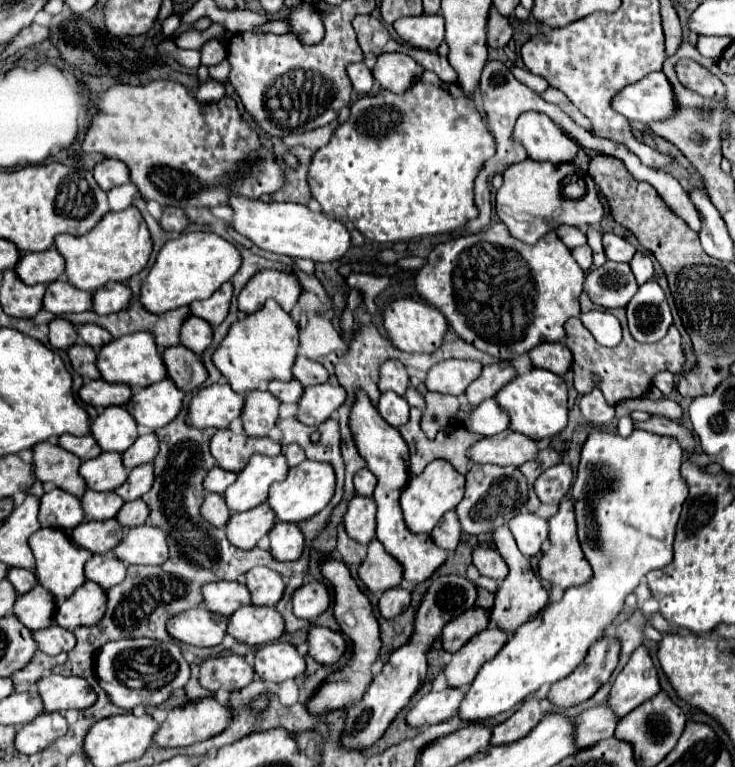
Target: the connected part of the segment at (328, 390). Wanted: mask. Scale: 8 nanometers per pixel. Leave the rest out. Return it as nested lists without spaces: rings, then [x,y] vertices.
[[[336,383],[312,385],[312,389],[304,389],[304,395],[298,403],[298,419],[304,425],[320,425],[346,401],[344,389]]]

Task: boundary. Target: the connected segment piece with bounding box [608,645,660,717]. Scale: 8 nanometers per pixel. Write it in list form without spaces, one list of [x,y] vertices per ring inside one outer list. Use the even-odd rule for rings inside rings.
[[[640,645],[626,667],[618,673],[612,691],[610,691],[610,705],[618,717],[628,715],[632,709],[642,705],[646,699],[652,699],[660,691],[660,677],[650,657],[646,645]]]

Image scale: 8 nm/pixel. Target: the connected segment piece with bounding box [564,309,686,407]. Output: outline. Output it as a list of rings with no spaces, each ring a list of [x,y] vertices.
[[[610,309],[608,313],[612,313],[614,317],[618,317],[618,321],[622,323],[624,329],[624,339],[620,341],[620,345],[616,347],[604,347],[600,345],[592,333],[582,325],[582,321],[578,317],[572,317],[564,329],[566,329],[566,345],[568,349],[574,353],[574,363],[572,363],[572,373],[574,373],[574,389],[580,395],[590,393],[590,373],[598,373],[602,383],[600,389],[608,401],[608,405],[618,405],[620,401],[626,399],[640,399],[642,395],[646,395],[652,387],[652,379],[656,373],[660,371],[674,371],[674,373],[682,373],[684,371],[684,351],[682,351],[682,337],[680,331],[672,325],[672,329],[668,331],[668,335],[664,337],[664,341],[658,341],[656,345],[640,345],[628,331],[626,327],[626,309]]]

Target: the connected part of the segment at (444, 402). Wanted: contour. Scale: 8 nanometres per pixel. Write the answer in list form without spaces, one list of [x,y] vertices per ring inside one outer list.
[[[426,391],[426,409],[422,415],[422,431],[434,439],[434,435],[452,423],[452,419],[456,419],[456,411],[460,407],[458,399],[452,395],[442,395],[442,393],[432,393]]]

